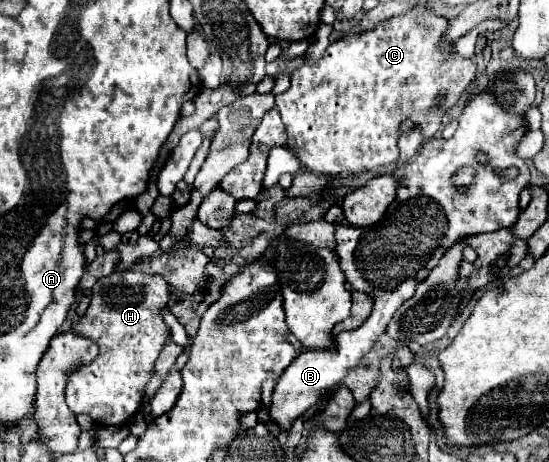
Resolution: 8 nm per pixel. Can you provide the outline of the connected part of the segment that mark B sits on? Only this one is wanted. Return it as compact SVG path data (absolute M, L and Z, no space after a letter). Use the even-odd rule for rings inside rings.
M481 92L459 116L459 128L451 140L441 136L427 140L413 160L395 170L395 176L399 176L403 182L399 184L397 198L387 208L383 220L369 228L355 228L347 222L335 226L341 270L345 272L345 278L351 282L353 290L373 296L375 306L363 326L335 336L335 348L303 350L279 376L273 388L269 416L281 432L287 432L295 418L313 408L327 390L343 382L345 374L361 362L361 358L371 350L373 342L385 332L397 308L415 294L417 284L423 282L439 264L447 248L463 238L511 228L517 222L521 212L519 194L525 186L529 186L529 168L515 156L515 146L525 132L525 116L507 114L495 102L493 94ZM477 152L489 154L491 162L487 166L477 164ZM463 166L471 166L475 174L469 186L459 188L451 178ZM511 166L519 168L519 174L513 180L499 176L499 170L507 170Z

